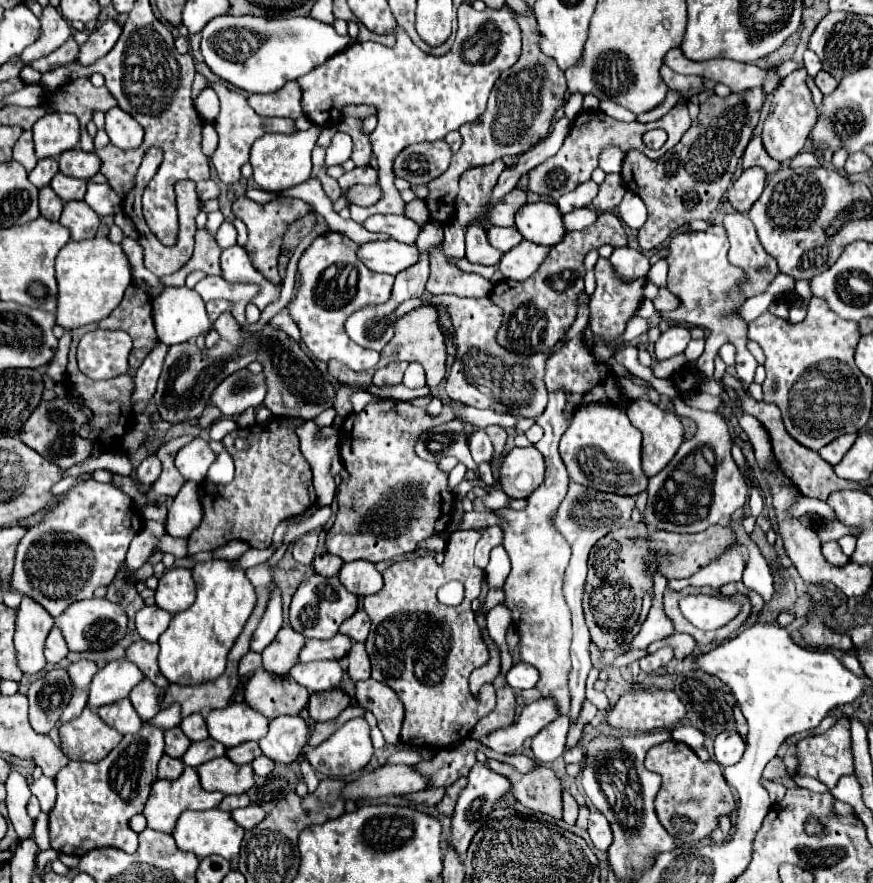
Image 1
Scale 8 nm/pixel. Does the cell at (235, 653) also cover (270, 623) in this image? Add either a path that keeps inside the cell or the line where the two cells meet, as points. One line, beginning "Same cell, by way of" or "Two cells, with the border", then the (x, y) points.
Two cells, with the border (250, 650), (249, 644), (260, 619), (263, 617), (266, 605), (268, 604), (270, 590)

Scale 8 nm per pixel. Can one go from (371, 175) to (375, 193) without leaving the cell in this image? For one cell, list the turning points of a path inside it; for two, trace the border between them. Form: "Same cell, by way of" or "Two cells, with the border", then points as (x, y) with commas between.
Two cells, with the border (343, 190), (346, 190), (347, 188), (349, 188), (349, 186), (354, 186), (357, 184), (367, 186), (378, 184)

